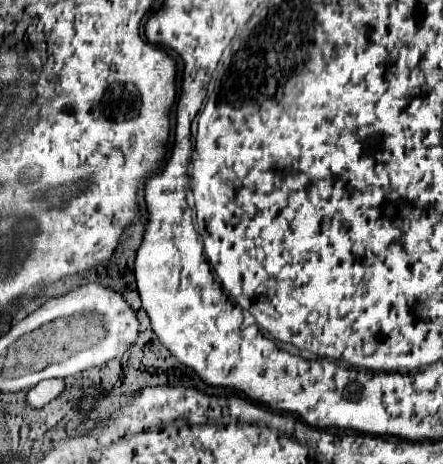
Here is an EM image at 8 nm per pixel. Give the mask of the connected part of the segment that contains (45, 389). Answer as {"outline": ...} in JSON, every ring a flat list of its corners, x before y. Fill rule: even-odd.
{"outline":[[46,379,28,391,28,405,44,407,64,391,64,379]]}

